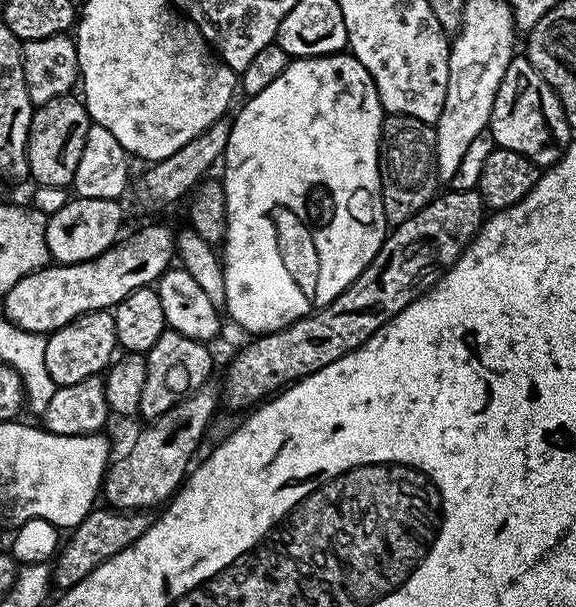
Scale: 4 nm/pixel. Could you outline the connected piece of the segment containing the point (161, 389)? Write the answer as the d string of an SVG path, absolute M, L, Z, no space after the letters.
M166 329L155 341L155 345L145 355L147 381L143 381L143 397L139 399L139 415L145 421L157 419L167 409L179 405L198 391L203 384L210 382L213 371L213 355L200 339L183 337L183 333Z

